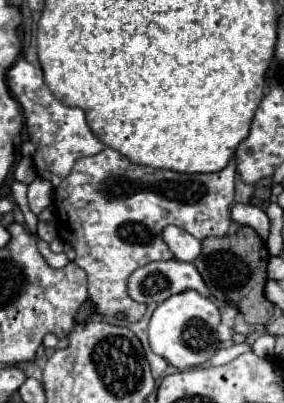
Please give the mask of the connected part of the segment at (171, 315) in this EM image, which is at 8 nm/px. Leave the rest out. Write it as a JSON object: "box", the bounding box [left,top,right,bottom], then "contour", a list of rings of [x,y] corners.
{"box":[149,291,221,369],"contour":[[[185,291],[165,299],[151,315],[149,321],[149,345],[151,351],[163,357],[175,369],[197,367],[209,361],[219,349],[221,341],[217,337],[219,309],[213,301],[199,295],[197,291]]]}

